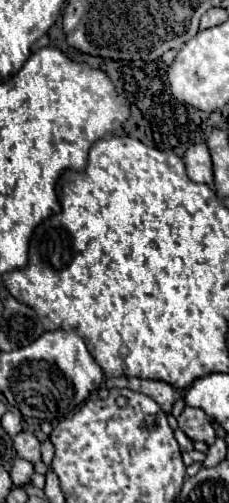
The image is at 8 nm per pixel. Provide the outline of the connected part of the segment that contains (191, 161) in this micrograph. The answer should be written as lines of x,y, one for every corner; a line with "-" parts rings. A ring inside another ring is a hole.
193,144
185,150
183,162
187,168
187,176
193,182
203,182
213,188
213,170
211,170
211,156
205,144

